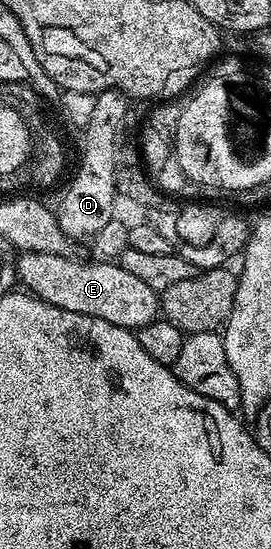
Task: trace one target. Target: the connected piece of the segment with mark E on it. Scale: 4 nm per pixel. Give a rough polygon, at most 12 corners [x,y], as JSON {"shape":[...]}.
{"shape":[[26,253],[41,301],[124,329],[158,320],[158,290],[109,259]]}

